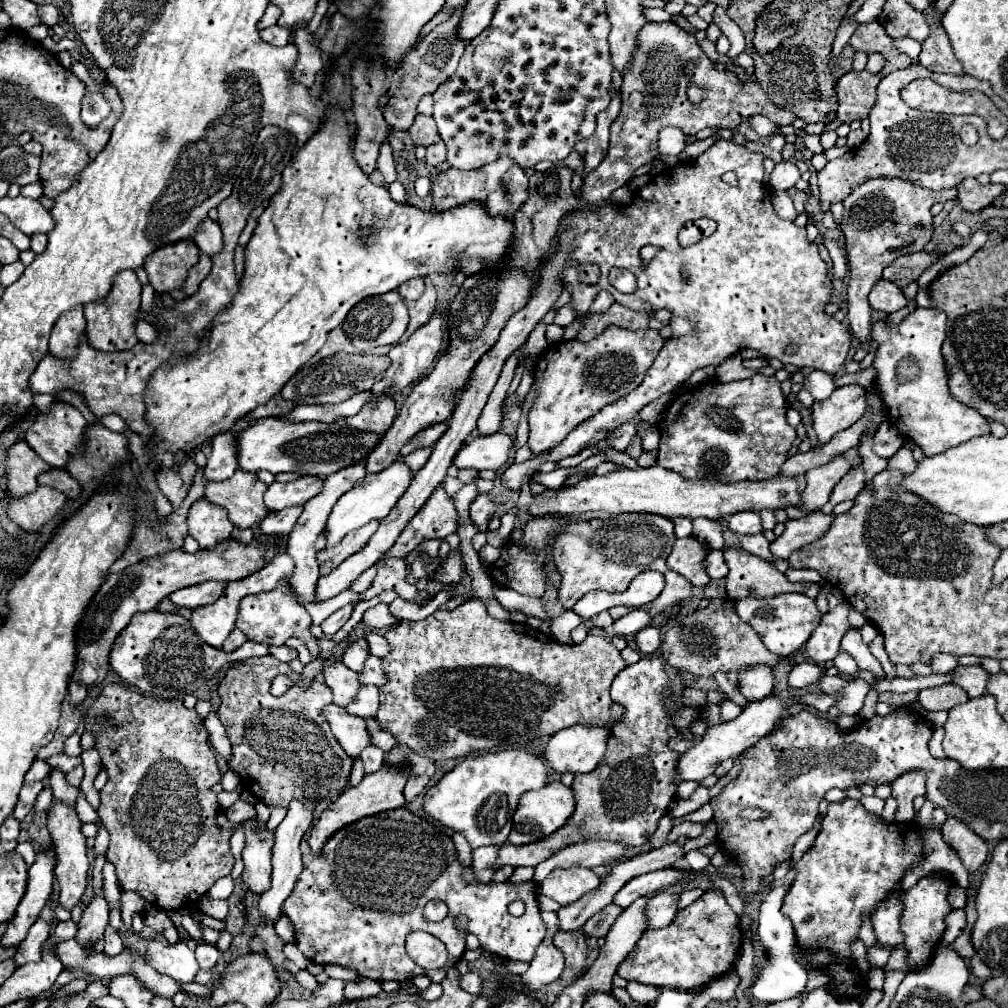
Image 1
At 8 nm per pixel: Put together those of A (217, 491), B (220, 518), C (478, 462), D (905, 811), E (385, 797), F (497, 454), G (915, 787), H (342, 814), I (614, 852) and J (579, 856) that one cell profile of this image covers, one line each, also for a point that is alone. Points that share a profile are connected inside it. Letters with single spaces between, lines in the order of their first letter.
A
B
C F
D G
E H
I J

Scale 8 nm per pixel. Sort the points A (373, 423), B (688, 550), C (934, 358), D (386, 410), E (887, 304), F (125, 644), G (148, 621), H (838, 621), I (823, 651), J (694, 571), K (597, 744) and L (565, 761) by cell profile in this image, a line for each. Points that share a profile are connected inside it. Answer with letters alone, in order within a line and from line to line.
A D
B J
C
E
F G
H I
K L

